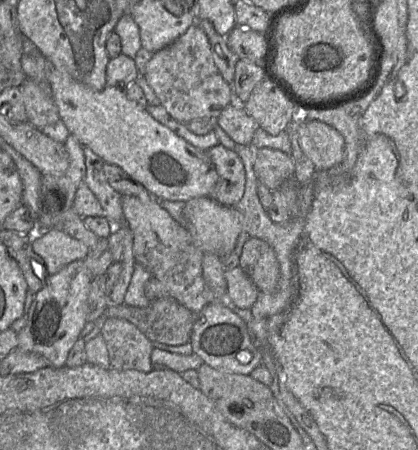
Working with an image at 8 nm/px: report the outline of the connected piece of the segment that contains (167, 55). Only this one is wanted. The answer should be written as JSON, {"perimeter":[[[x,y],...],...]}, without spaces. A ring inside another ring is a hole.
{"perimeter":[[[198,23],[172,44],[155,52],[143,76],[170,116],[183,124],[199,118],[216,119],[231,102],[233,89],[216,67],[211,44]]]}

